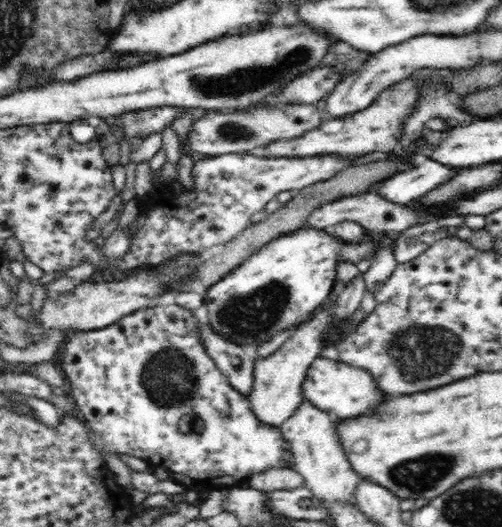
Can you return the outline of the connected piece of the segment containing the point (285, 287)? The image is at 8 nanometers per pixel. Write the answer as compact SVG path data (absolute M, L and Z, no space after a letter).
M300 228L290 232L290 235L282 235L265 243L243 264L228 272L206 290L203 304L208 311L208 325L216 334L238 346L252 345L253 342L260 345L269 341L276 333L294 328L296 324L304 322L312 311L327 301L337 279L338 262L356 264L364 258L373 259L384 234L373 232L370 236L362 235L360 241L356 243L344 243L325 230Z

